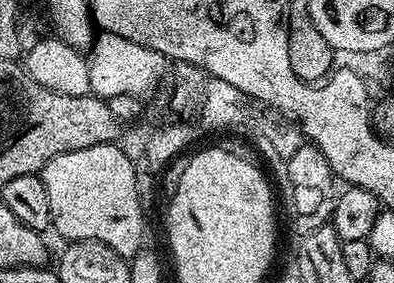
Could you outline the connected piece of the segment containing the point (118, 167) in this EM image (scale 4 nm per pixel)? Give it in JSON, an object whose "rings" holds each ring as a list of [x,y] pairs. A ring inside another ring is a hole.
{"rings":[[[108,143],[106,145],[92,145],[90,148],[71,150],[68,153],[63,153],[62,156],[56,156],[53,160],[48,161],[41,170],[40,175],[43,183],[46,184],[46,192],[50,198],[53,229],[56,229],[58,233],[65,238],[65,241],[98,241],[106,244],[110,248],[114,248],[119,255],[131,258],[138,253],[144,244],[144,242],[142,242],[144,238],[144,212],[142,210],[142,202],[138,190],[136,170],[127,154],[118,147],[119,145],[116,145],[115,143]]]}

